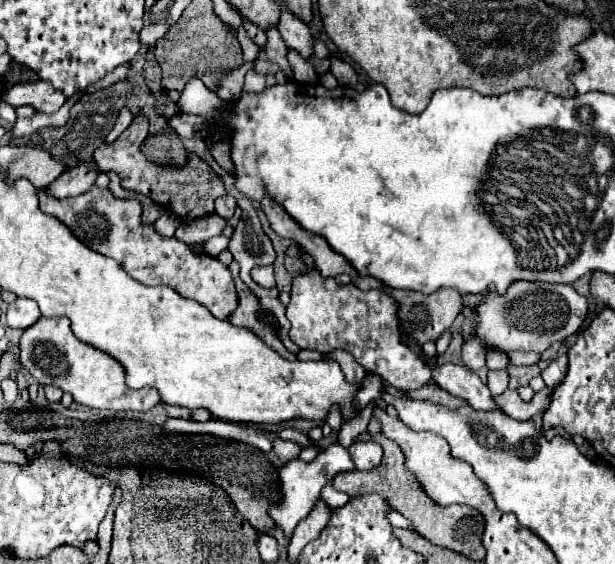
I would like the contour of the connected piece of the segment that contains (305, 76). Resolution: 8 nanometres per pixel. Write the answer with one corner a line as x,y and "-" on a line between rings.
289,48
287,50
287,60
289,60
291,68
293,68
293,80
307,82
307,84
317,84
319,82
315,68
311,66
309,60
303,60
303,56
299,56
299,52
293,52

